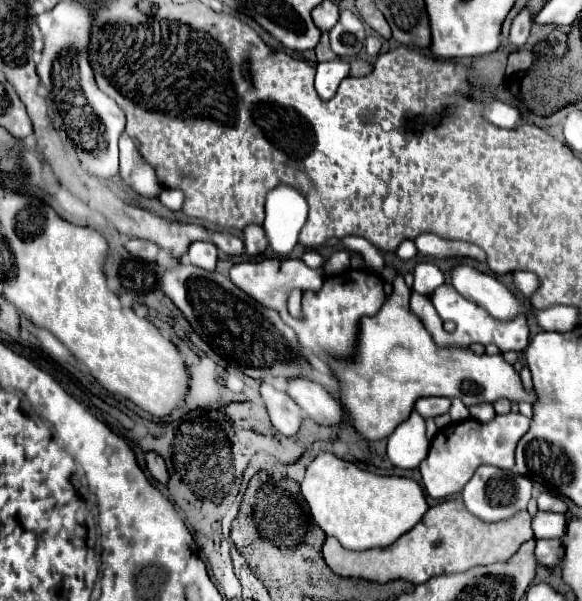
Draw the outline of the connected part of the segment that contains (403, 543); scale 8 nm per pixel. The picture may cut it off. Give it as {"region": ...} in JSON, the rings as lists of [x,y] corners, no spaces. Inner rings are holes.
{"region":[[[449,499],[429,507],[425,517],[393,545],[369,551],[349,551],[341,547],[335,537],[327,537],[323,543],[325,563],[341,577],[361,577],[375,583],[387,583],[393,579],[405,579],[415,585],[441,573],[459,573],[477,565],[491,565],[509,561],[525,543],[533,537],[531,517],[527,511],[519,511],[507,521],[485,523],[473,517],[461,499]]]}

